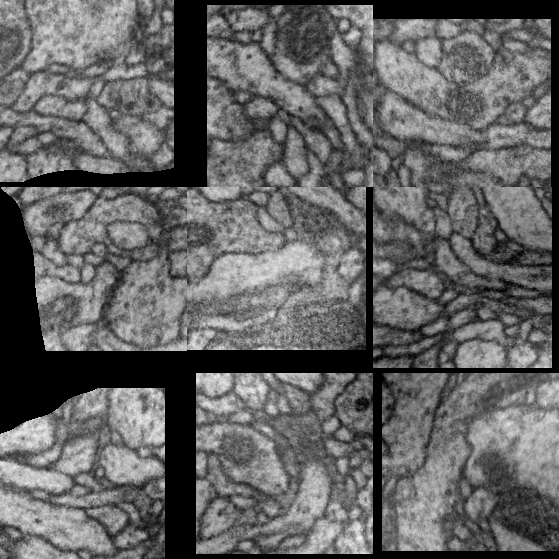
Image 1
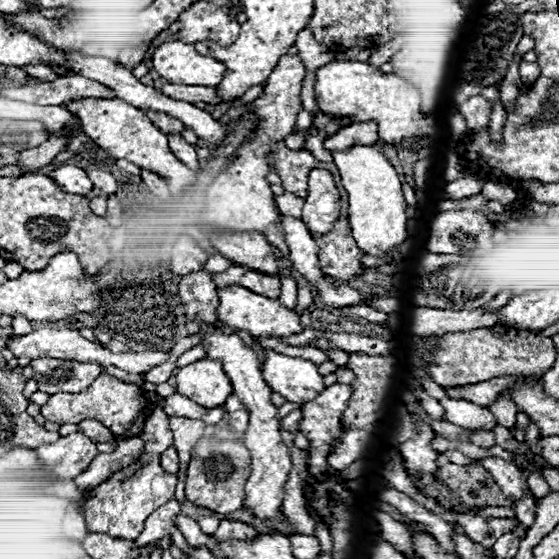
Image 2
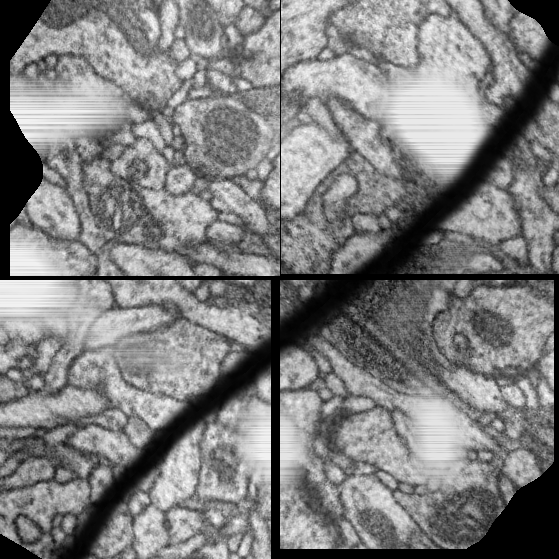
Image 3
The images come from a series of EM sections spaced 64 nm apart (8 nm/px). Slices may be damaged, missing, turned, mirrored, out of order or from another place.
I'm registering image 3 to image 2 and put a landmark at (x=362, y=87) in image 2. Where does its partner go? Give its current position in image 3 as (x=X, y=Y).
(x=340, y=81)

